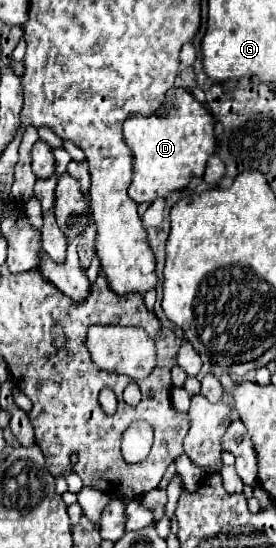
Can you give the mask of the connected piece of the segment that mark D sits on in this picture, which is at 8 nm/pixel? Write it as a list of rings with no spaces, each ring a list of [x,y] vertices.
[[[171,88],[157,114],[127,118],[123,124],[123,136],[133,152],[133,182],[129,186],[129,198],[137,204],[151,204],[173,190],[185,188],[191,178],[201,178],[209,156],[215,152],[213,120],[205,112],[205,106],[185,88]]]

